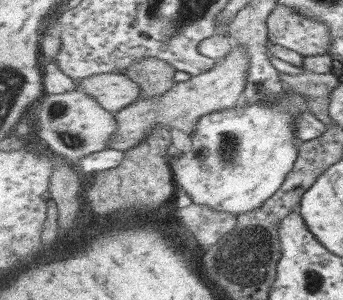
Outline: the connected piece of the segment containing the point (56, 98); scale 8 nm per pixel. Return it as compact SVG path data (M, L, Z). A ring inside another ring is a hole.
M82 89L60 95L45 93L42 101L37 103L35 109L38 121L38 135L48 145L49 149L73 163L80 169L84 157L104 151L110 145L112 135L118 131L118 120L113 112L108 111L96 97Z

